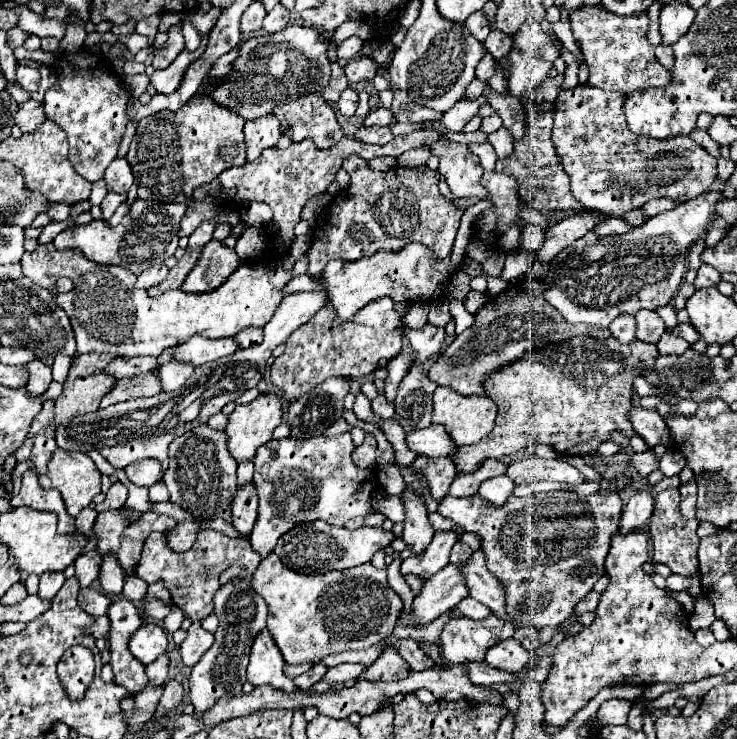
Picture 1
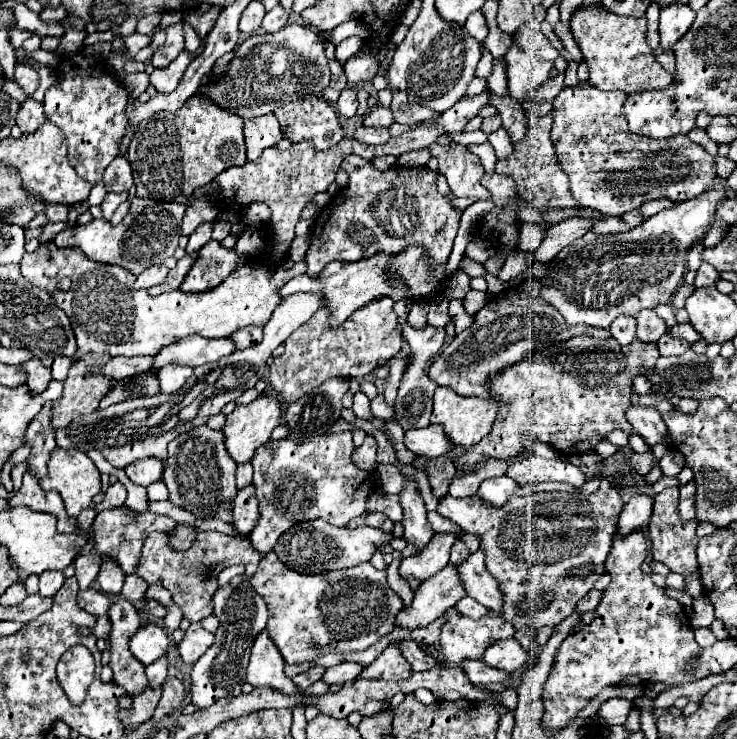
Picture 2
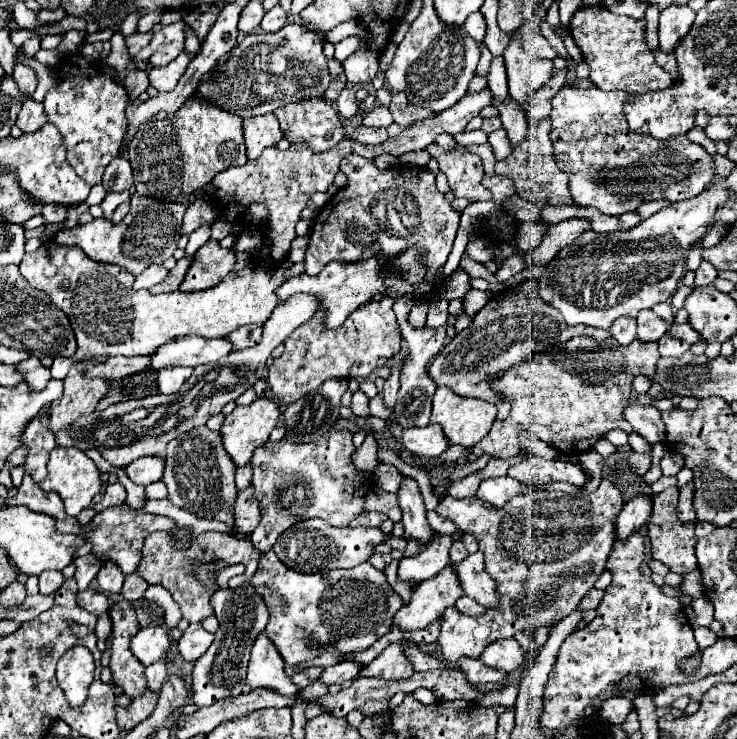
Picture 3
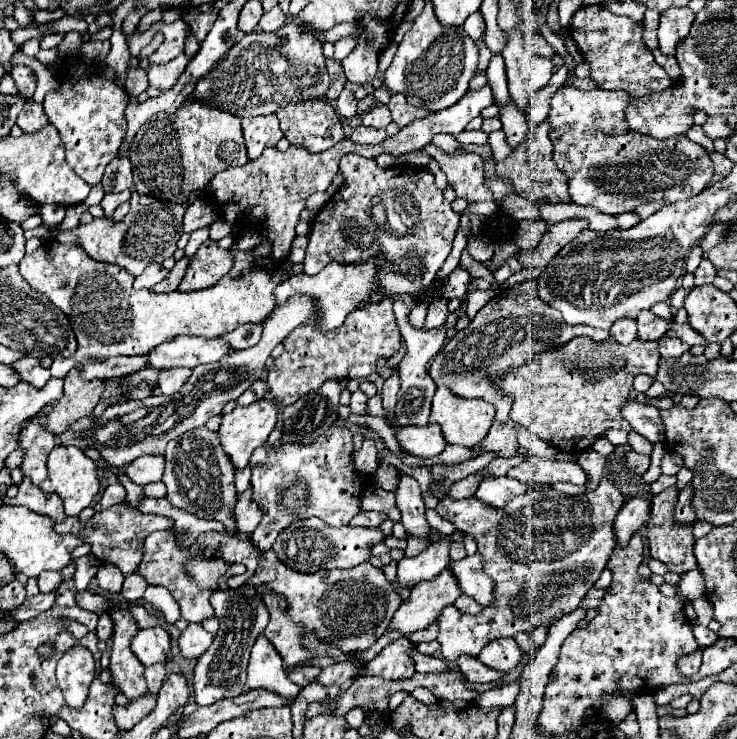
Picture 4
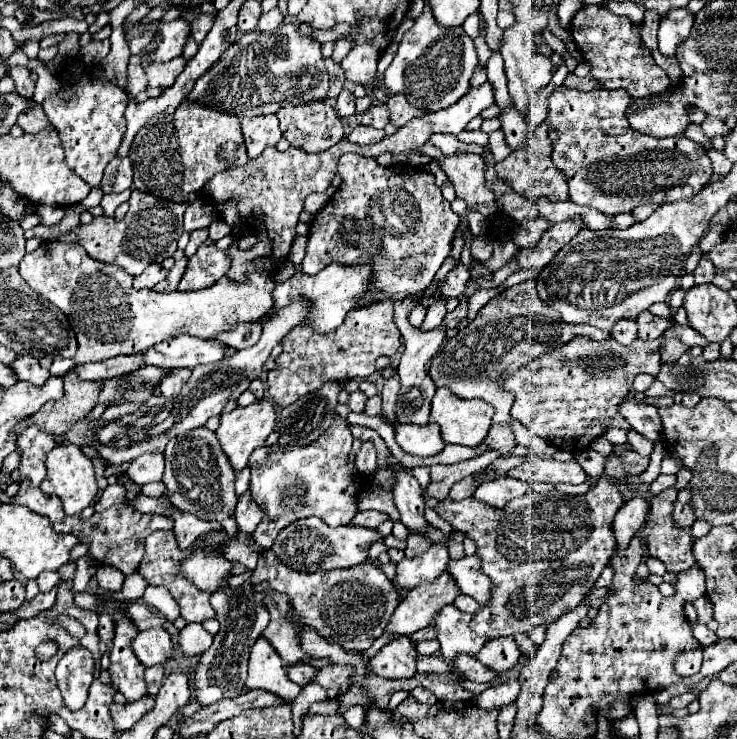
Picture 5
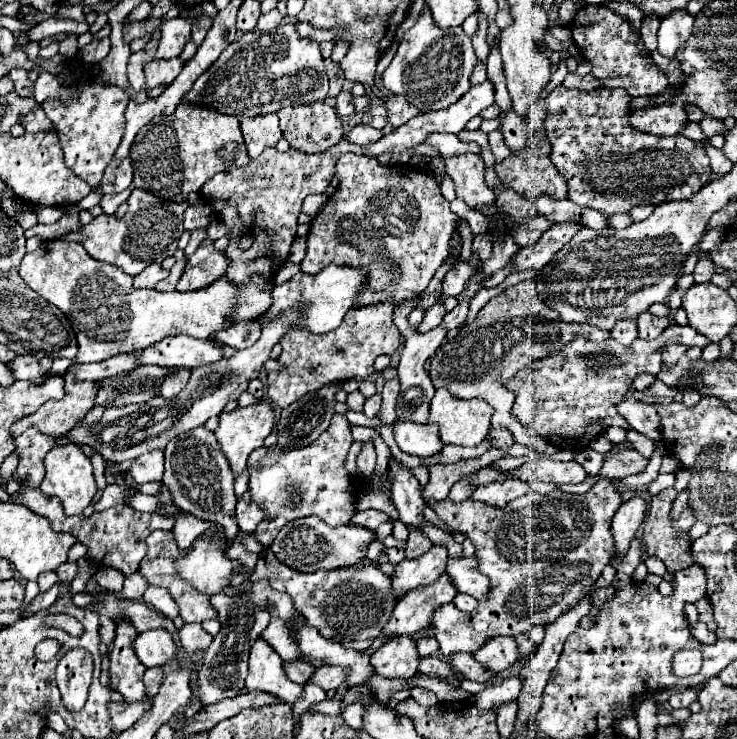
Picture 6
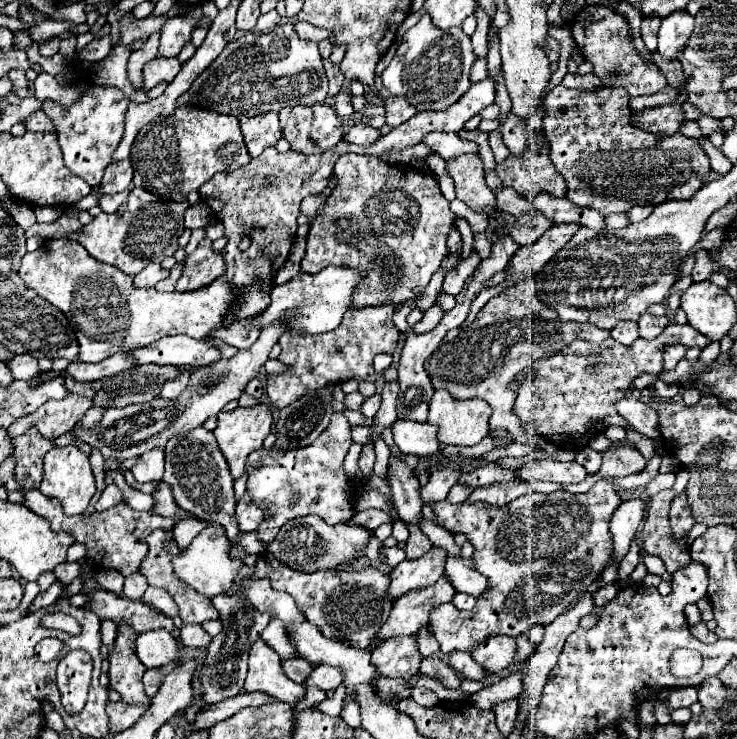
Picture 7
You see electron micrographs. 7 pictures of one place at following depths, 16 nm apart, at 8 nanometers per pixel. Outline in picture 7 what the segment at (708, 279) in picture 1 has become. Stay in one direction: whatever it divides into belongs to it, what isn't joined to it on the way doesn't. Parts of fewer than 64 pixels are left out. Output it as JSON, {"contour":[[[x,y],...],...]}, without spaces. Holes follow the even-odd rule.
{"contour":[[[698,248],[696,252],[694,252],[694,258],[696,258],[696,262],[694,262],[694,270],[692,270],[692,278],[696,280],[696,282],[700,282],[700,280],[708,280],[710,278],[710,274],[712,274],[712,262],[710,262],[710,258],[708,258],[708,252],[704,250],[704,248]]]}

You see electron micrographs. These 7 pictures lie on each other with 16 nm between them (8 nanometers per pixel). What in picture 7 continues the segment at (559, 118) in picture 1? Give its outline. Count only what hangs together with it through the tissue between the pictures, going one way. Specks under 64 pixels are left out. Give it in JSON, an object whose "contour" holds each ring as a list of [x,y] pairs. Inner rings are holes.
{"contour":[[[554,86],[552,90],[546,92],[546,96],[542,98],[542,106],[544,106],[544,134],[546,134],[546,140],[550,144],[550,160],[554,162],[556,170],[564,176],[566,180],[566,198],[570,202],[574,202],[576,206],[586,206],[586,208],[594,208],[596,212],[600,212],[602,216],[608,216],[608,212],[628,212],[632,206],[656,206],[664,200],[688,200],[692,194],[696,194],[702,184],[706,184],[708,180],[708,174],[710,174],[710,164],[708,164],[708,156],[704,154],[702,146],[694,140],[694,138],[686,138],[682,136],[680,132],[676,134],[652,134],[648,130],[642,130],[638,128],[636,124],[632,124],[632,116],[634,112],[630,110],[628,106],[628,98],[626,98],[626,92],[622,86],[616,86],[616,88],[610,88],[610,86],[600,86],[600,88],[594,88],[594,90],[570,90],[570,88],[564,88],[564,86]]]}

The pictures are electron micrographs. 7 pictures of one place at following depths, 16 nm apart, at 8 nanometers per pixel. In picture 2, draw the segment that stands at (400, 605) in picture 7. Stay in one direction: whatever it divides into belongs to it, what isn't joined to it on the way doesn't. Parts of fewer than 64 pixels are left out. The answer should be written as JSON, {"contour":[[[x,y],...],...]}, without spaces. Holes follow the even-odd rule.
{"contour":[[[448,564],[436,576],[420,584],[420,588],[414,592],[412,604],[404,606],[396,614],[396,626],[406,630],[424,628],[440,618],[448,608],[452,608],[462,596],[466,596],[462,580],[454,564]]]}

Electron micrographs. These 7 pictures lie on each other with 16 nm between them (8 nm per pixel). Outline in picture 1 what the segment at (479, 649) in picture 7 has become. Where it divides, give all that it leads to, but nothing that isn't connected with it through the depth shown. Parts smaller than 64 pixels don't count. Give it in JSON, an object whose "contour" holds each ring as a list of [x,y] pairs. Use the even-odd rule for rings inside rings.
{"contour":[[[508,638],[508,640],[500,640],[492,648],[488,648],[484,662],[490,664],[492,668],[500,668],[506,672],[520,672],[528,664],[534,662],[534,656],[528,654],[518,640]]]}

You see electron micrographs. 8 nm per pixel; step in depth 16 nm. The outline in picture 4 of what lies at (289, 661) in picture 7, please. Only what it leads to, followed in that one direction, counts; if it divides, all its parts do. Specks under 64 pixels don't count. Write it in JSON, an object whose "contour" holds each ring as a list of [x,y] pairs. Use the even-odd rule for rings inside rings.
{"contour":[[[298,664],[298,666],[292,666],[290,668],[290,678],[300,686],[300,688],[304,688],[306,684],[310,684],[316,676],[318,676],[318,672],[320,672],[320,668],[316,670],[314,666],[304,666],[304,664]]]}

